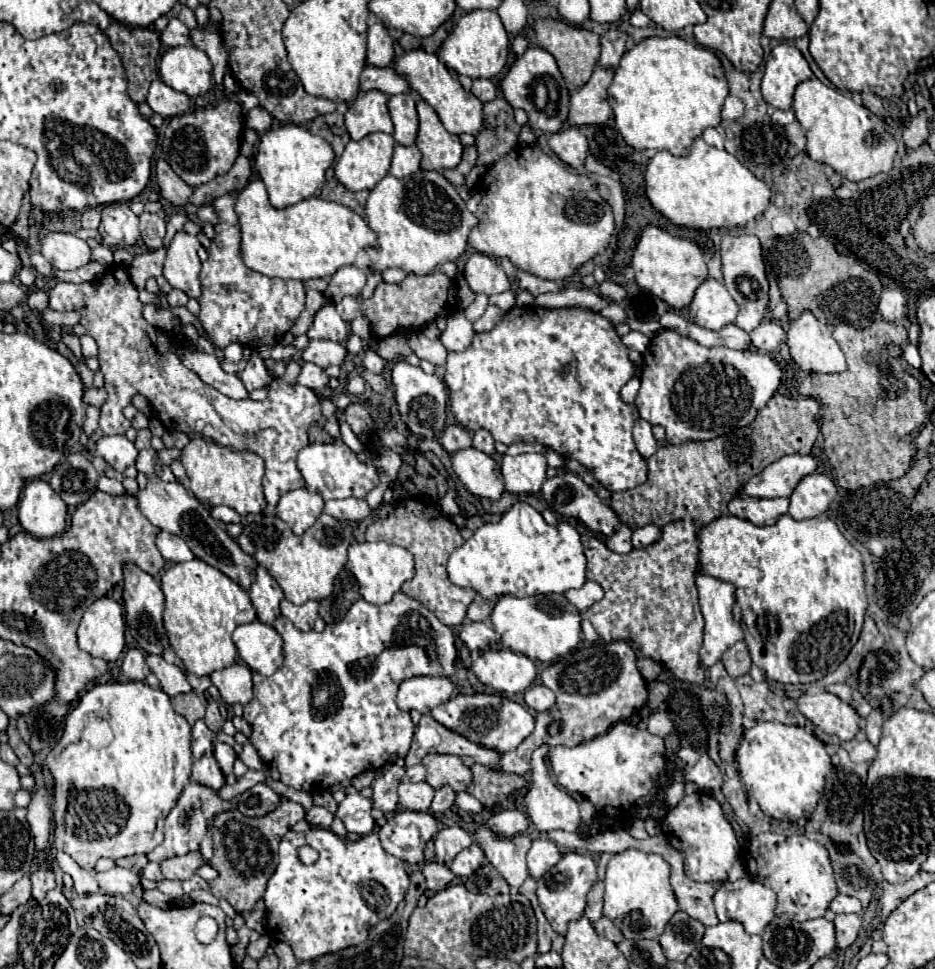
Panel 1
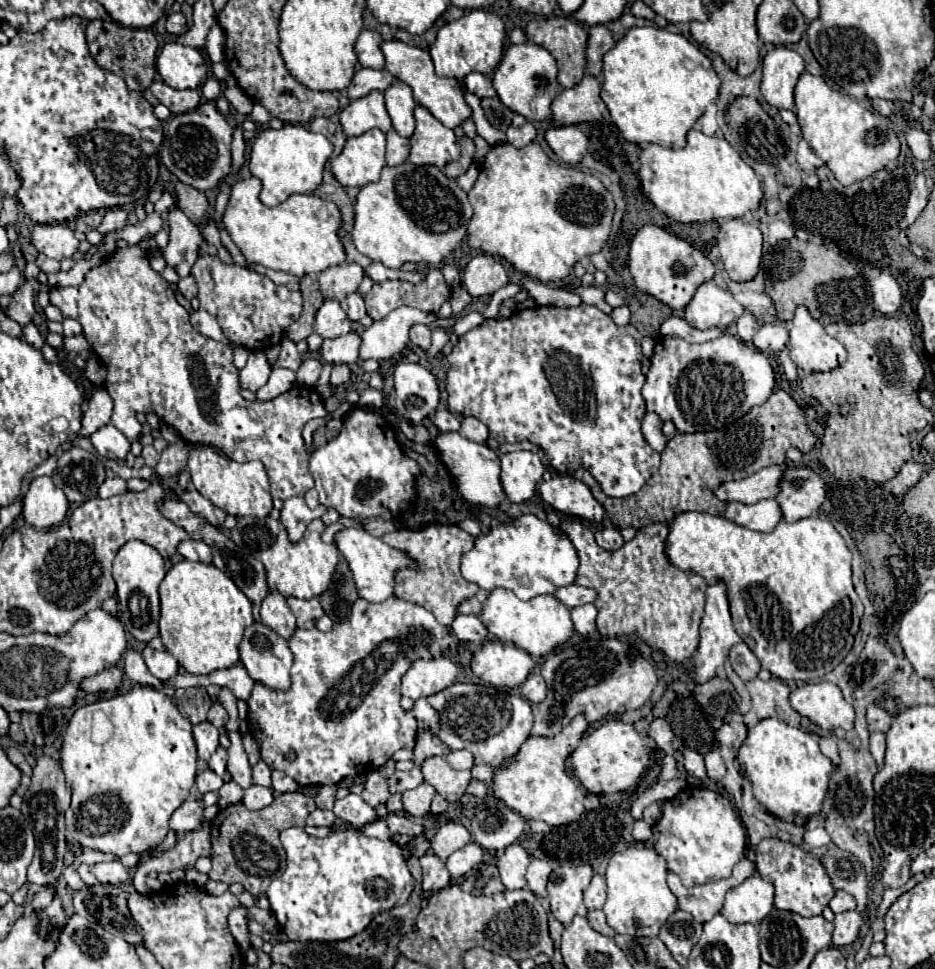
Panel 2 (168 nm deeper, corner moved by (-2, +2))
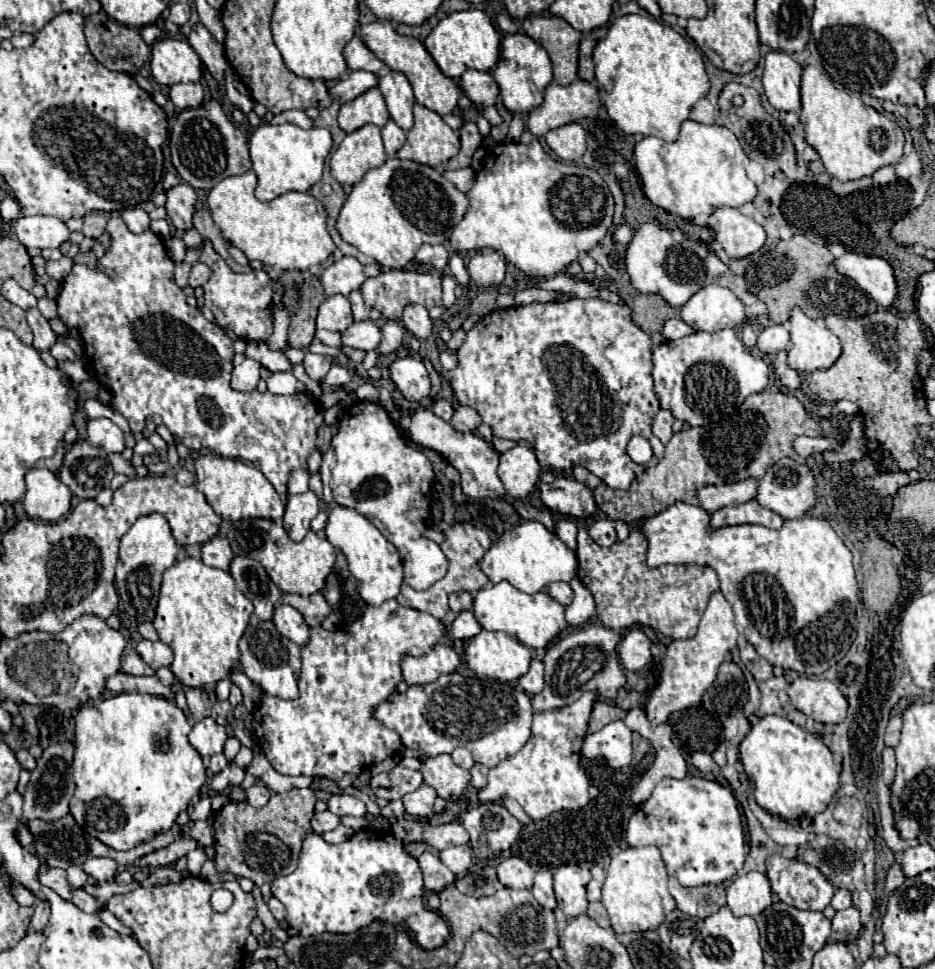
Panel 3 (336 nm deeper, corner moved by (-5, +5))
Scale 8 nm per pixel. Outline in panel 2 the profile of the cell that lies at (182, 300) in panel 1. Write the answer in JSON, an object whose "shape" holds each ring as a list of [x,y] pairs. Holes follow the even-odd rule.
{"shape":[[[191,274],[187,276],[187,278],[181,278],[179,280],[179,290],[181,290],[181,294],[185,296],[185,298],[193,298],[193,296],[197,296],[197,286],[195,286],[195,278],[191,278]]]}

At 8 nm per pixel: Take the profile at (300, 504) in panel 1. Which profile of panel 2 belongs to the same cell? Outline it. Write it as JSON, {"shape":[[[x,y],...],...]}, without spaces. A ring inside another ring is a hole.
{"shape":[[[293,496],[293,498],[285,500],[285,504],[283,504],[283,508],[281,508],[281,524],[285,526],[285,530],[287,530],[287,534],[289,534],[289,540],[291,540],[291,542],[297,542],[297,540],[303,536],[307,524],[309,524],[313,518],[321,518],[325,512],[327,512],[327,510],[325,510],[323,506],[311,510],[311,508],[305,504],[303,498]]]}

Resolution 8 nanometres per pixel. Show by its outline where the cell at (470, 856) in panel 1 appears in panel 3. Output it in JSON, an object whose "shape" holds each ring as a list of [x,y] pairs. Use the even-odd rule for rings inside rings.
{"shape":[[[460,845],[460,847],[450,847],[446,851],[440,853],[442,857],[442,863],[454,873],[454,875],[460,875],[460,873],[466,873],[470,867],[472,867],[472,849],[470,845]]]}

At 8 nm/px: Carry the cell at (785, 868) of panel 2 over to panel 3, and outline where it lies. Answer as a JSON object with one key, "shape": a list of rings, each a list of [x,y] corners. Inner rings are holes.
{"shape":[[[772,855],[766,859],[766,875],[772,883],[772,891],[780,897],[782,903],[792,905],[796,909],[810,909],[810,911],[824,911],[834,897],[832,883],[814,867],[800,859],[788,859],[784,855]]]}

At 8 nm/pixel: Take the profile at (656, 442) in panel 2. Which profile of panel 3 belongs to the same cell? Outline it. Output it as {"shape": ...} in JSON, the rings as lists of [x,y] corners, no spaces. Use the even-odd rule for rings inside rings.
{"shape":[[[660,409],[656,415],[654,415],[654,421],[652,421],[652,433],[666,445],[672,437],[672,423],[674,423],[674,417],[670,411],[664,411]]]}

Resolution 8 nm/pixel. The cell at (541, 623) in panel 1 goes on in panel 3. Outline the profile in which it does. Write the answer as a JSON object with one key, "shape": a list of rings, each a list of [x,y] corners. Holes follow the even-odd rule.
{"shape":[[[500,581],[498,585],[490,585],[478,591],[474,597],[474,611],[478,623],[482,623],[486,631],[504,631],[508,635],[514,635],[520,643],[524,643],[530,649],[544,649],[560,631],[566,629],[564,605],[560,605],[544,591],[534,595],[520,593],[508,581]]]}

